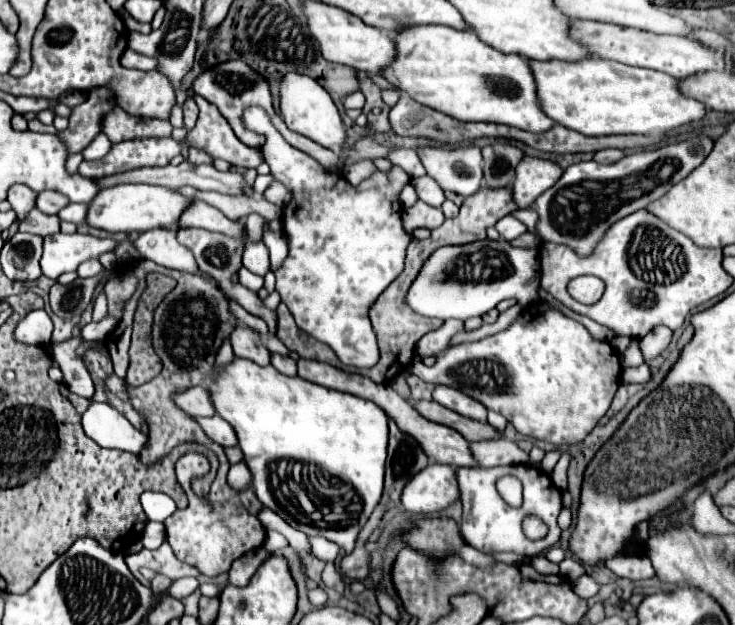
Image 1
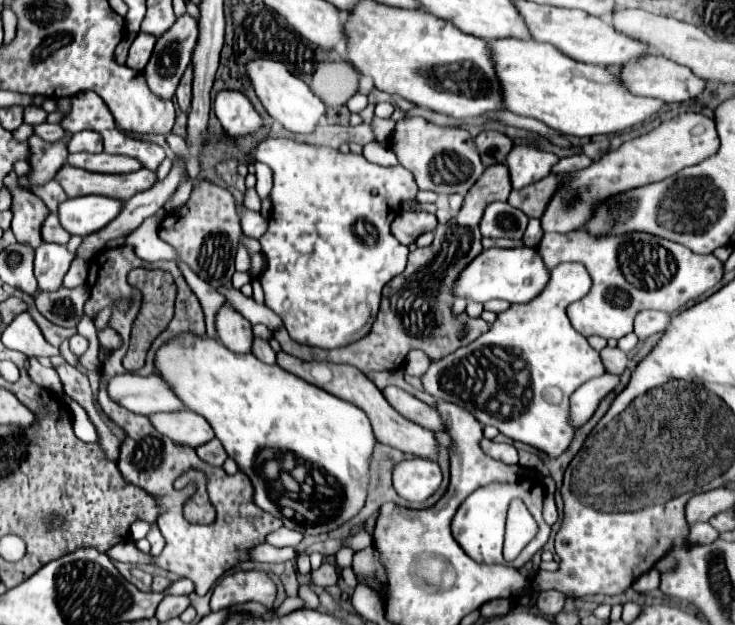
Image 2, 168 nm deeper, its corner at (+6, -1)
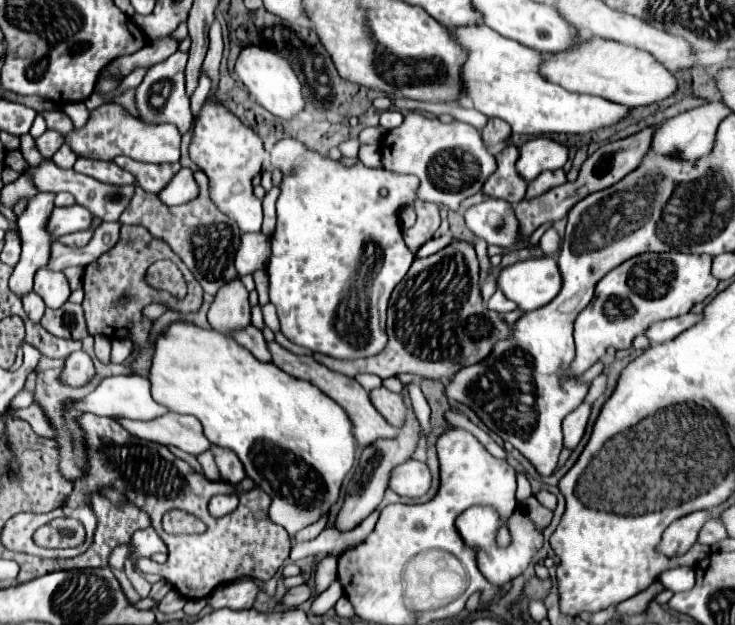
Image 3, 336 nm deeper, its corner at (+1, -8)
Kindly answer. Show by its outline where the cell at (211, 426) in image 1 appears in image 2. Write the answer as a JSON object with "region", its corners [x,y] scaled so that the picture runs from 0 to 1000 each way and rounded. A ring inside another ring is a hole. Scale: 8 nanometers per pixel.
{"region":[[[235,658],[235,661],[211,661],[203,664],[205,680],[233,706],[244,712],[257,712],[268,718],[271,712],[287,706],[293,696],[287,680],[263,658]]]}

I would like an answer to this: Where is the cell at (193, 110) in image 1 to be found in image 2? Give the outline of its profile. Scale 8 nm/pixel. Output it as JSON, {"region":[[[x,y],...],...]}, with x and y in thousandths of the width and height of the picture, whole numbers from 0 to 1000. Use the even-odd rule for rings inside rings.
{"region":[[[257,104],[244,139],[241,139],[241,162],[244,162],[244,171],[246,178],[257,178],[257,168],[260,168],[260,126],[263,123],[263,107]]]}

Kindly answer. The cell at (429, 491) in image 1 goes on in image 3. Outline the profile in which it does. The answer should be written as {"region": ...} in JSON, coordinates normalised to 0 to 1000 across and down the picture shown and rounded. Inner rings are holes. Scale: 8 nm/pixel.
{"region":[[[552,736],[550,742],[533,752],[531,781],[544,794],[571,797],[585,784],[585,778],[588,778],[588,762],[577,739]]]}

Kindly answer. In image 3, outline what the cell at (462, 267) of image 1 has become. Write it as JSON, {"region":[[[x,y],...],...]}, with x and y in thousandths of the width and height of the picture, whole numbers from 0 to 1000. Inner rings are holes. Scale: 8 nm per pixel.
{"region":[[[740,410],[740,413],[718,413],[718,416],[710,416],[710,419],[683,429],[675,442],[675,454],[678,454],[678,464],[686,467],[691,480],[702,483],[707,496],[721,499],[735,490],[743,490],[762,467],[765,445],[762,445],[756,419],[746,410]]]}

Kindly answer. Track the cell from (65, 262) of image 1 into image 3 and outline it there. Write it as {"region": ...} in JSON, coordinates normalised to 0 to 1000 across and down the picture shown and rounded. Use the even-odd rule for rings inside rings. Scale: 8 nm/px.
{"region":[[[54,429],[46,442],[46,467],[57,474],[65,493],[84,490],[95,474],[93,445],[87,435],[76,435],[68,429]]]}

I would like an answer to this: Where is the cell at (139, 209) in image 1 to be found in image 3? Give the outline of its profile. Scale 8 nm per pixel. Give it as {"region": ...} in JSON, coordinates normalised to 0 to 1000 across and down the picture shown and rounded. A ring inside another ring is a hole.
{"region":[[[101,326],[93,333],[73,333],[65,352],[65,368],[79,381],[87,374],[122,368],[125,355],[128,355],[128,346],[122,342],[122,336],[114,336],[114,330]]]}

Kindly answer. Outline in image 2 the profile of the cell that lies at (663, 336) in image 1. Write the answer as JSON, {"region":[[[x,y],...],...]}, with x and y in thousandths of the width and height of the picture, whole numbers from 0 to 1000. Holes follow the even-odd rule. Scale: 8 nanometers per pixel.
{"region":[[[891,494],[872,498],[864,507],[864,536],[875,546],[897,530],[905,530],[910,517],[913,517],[913,504],[905,498],[891,498]]]}

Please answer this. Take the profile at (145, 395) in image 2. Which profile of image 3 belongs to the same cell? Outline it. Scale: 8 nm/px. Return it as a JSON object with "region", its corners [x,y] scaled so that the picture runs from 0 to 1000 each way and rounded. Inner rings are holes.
{"region":[[[150,602],[139,608],[131,624],[125,624],[117,637],[98,646],[98,653],[106,653],[112,659],[125,659],[133,666],[152,666],[152,669],[185,669],[185,672],[207,672],[218,669],[218,662],[226,662],[229,653],[210,643],[204,634],[204,611],[193,602]]]}

